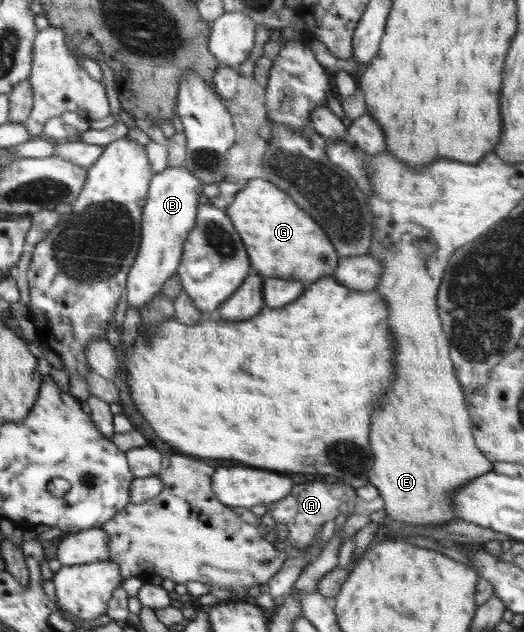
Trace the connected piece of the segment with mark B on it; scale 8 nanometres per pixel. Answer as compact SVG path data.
M168 166L153 175L150 196L142 212L141 247L127 280L128 308L138 310L152 302L161 293L165 282L176 275L184 244L198 223L198 208L202 202L197 200L203 201L210 192L186 166Z

